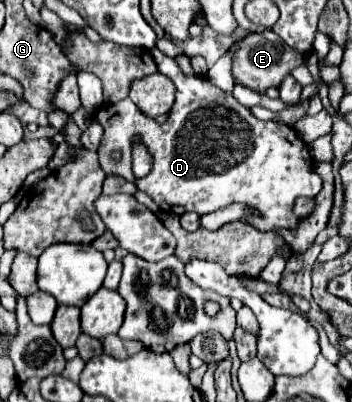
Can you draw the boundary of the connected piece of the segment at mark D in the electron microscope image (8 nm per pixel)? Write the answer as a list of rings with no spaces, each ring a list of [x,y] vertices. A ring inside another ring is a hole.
[[[156,47],[152,49],[152,57],[158,71],[176,83],[176,101],[168,113],[168,121],[158,125],[154,119],[142,117],[128,97],[106,107],[102,105],[94,115],[94,121],[104,129],[98,147],[102,171],[134,181],[166,213],[182,215],[194,211],[202,217],[230,203],[242,203],[262,213],[262,217],[242,215],[242,223],[258,231],[294,231],[298,227],[298,217],[292,211],[294,201],[298,197],[316,197],[322,189],[322,179],[312,169],[314,161],[308,145],[288,125],[258,121],[250,115],[248,107],[240,105],[230,93],[216,89],[208,79],[184,75],[178,63]],[[136,137],[140,137],[152,157],[152,169],[142,179],[136,179],[128,167]],[[116,149],[122,151],[122,161],[118,163],[110,157]]]

